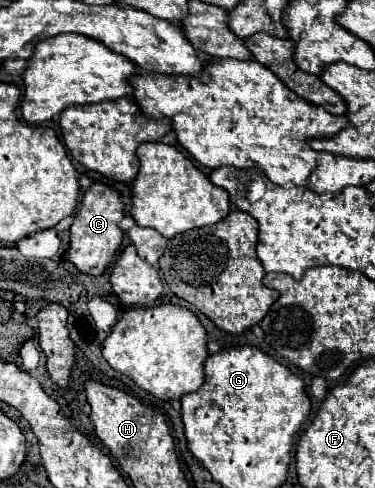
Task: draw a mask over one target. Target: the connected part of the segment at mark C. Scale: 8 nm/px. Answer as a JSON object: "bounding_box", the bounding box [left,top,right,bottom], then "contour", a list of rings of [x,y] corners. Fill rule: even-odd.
{"bounding_box":[67,183,123,275],"contour":[[[93,183],[81,201],[81,209],[77,211],[73,225],[71,225],[71,243],[69,243],[69,251],[67,257],[71,259],[71,263],[87,273],[87,275],[103,275],[105,269],[113,263],[113,259],[119,255],[119,247],[123,241],[123,231],[119,229],[119,221],[123,219],[123,201],[121,195],[103,185],[103,183]]]}

